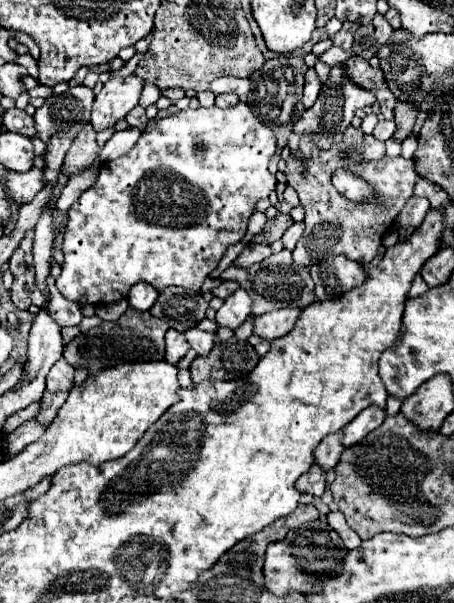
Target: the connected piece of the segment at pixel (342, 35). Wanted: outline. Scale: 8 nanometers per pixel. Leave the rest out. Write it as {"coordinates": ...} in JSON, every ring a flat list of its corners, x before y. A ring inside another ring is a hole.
{"coordinates":[[345,28,339,30,335,36,333,36,333,44,343,48,343,50,351,50,351,44,353,44,353,34,347,32]]}

